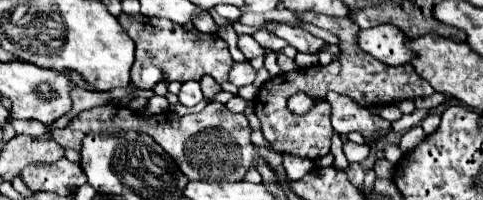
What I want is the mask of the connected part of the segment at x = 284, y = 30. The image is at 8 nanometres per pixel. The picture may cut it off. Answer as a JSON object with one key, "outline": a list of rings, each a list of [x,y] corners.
{"outline":[[[279,24],[279,26],[267,26],[271,32],[275,32],[279,38],[287,40],[291,46],[295,46],[299,52],[307,52],[307,54],[317,54],[319,50],[323,50],[325,42],[321,38],[315,38],[313,34],[309,34],[307,30],[301,28],[293,28],[287,24]]]}

